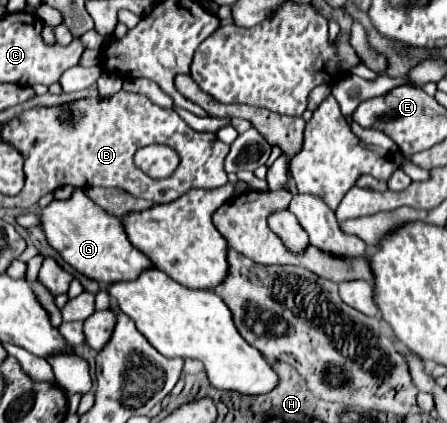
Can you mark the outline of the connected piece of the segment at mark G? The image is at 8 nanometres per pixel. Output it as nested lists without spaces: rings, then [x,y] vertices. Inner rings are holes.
[[[76,189],[70,199],[52,201],[40,211],[40,219],[48,243],[60,251],[62,259],[98,283],[112,285],[120,281],[136,281],[142,271],[154,267],[150,259],[128,241],[122,221],[96,207],[82,189]]]

